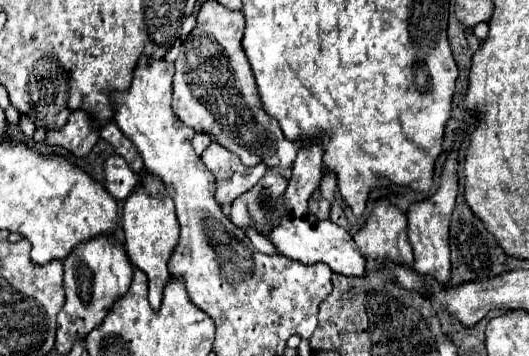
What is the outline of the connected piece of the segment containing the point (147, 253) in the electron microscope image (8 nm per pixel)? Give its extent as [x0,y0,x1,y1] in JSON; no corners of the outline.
[123,174,179,312]

